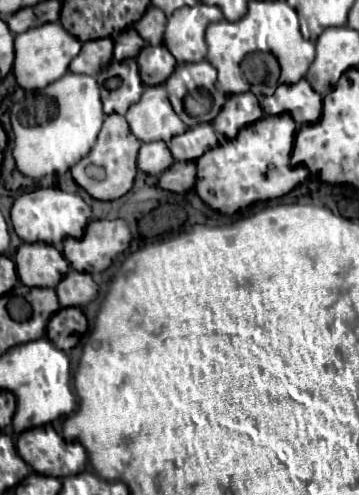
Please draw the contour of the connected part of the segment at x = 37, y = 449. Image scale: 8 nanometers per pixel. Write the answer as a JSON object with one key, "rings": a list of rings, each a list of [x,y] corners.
{"rings":[[[50,424],[20,434],[16,448],[24,462],[28,462],[32,470],[44,476],[66,478],[80,474],[86,466],[84,446],[66,442]]]}

